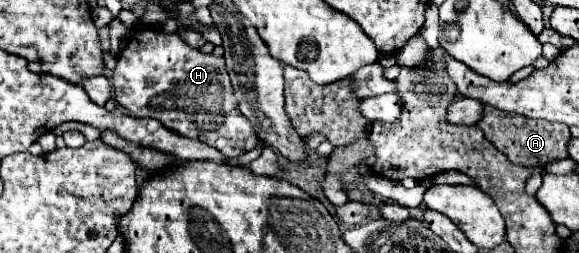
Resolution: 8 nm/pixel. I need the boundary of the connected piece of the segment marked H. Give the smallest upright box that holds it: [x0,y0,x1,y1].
[111,26,259,160]

